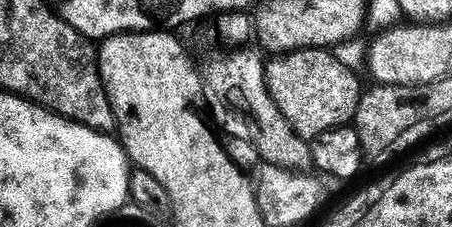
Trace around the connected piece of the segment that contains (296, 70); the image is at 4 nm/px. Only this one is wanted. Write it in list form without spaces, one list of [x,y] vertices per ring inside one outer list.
[[[306,48],[278,57],[266,65],[269,94],[302,139],[313,143],[326,132],[353,123],[364,93],[355,69],[342,64],[329,49]]]

